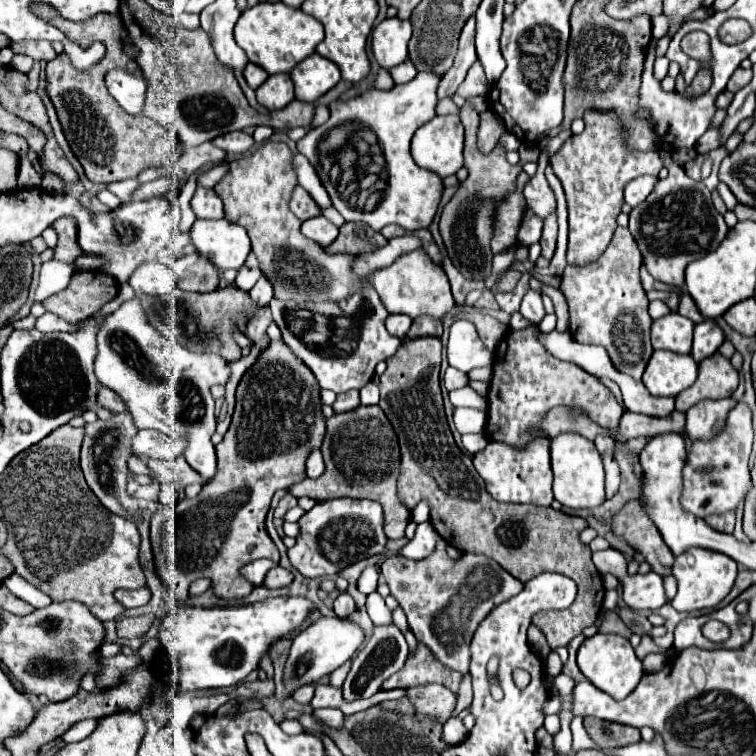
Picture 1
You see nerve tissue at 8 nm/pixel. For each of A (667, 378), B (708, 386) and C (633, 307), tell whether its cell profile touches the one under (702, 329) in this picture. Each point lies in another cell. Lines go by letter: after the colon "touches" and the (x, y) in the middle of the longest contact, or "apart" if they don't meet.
A: touches (693, 358)
B: touches (708, 356)
C: apart

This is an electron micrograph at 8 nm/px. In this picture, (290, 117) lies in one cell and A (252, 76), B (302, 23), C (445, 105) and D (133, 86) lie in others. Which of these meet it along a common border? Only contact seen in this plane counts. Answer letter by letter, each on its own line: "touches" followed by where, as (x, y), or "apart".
A: apart
B: apart
C: apart
D: apart

